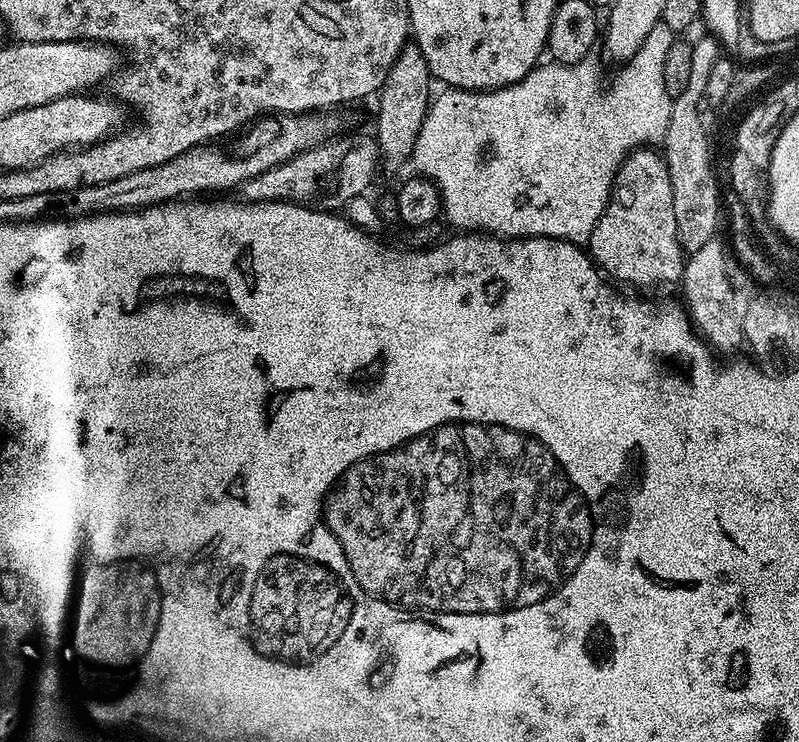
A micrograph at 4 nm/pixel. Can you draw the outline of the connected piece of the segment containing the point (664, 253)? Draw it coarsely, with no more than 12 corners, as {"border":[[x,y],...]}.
{"border":[[629,151],[586,248],[630,284],[679,281],[668,164]]}

